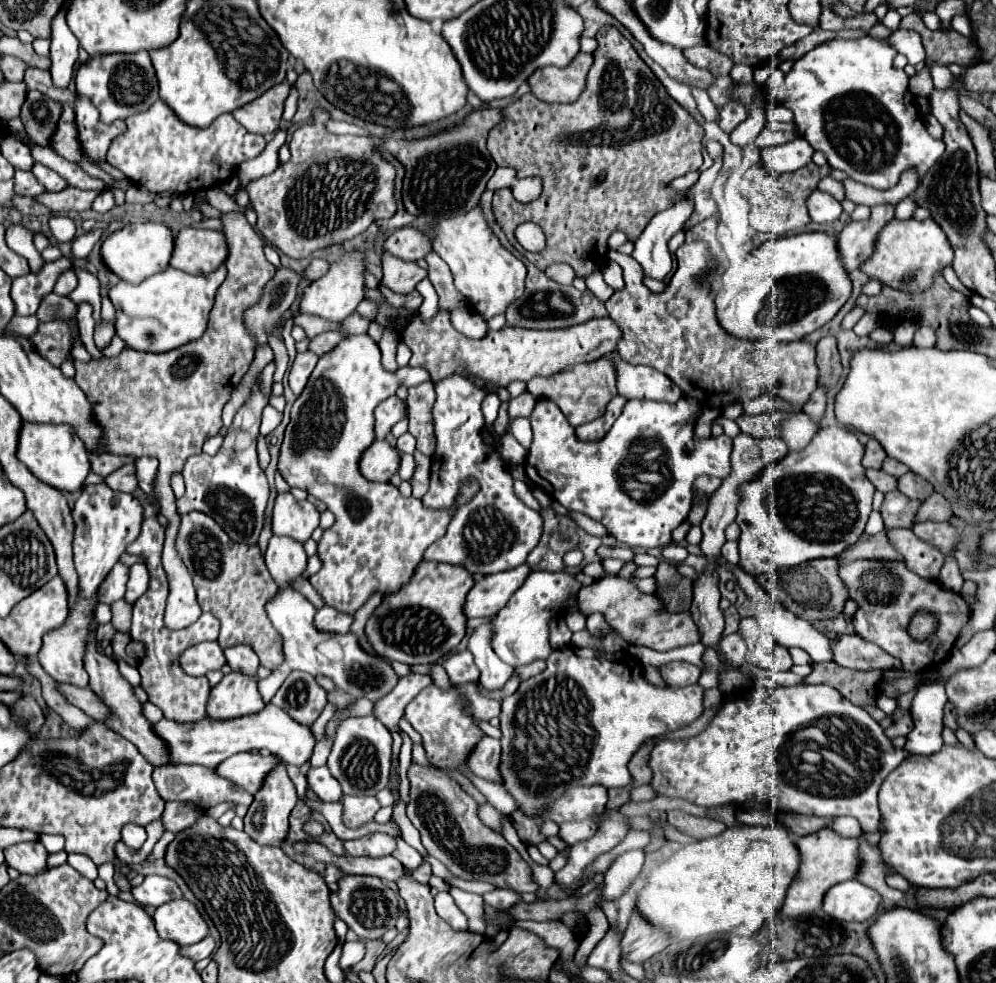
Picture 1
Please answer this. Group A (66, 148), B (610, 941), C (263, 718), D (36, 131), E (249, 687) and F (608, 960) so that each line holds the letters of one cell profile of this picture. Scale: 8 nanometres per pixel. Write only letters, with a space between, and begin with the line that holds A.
A
B F
C
D
E

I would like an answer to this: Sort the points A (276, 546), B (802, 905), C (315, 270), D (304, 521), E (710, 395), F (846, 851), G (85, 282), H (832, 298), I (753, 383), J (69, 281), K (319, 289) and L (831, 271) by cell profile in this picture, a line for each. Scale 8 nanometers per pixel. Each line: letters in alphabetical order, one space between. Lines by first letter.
A
B F
C
D
E I
G
H L
J
K

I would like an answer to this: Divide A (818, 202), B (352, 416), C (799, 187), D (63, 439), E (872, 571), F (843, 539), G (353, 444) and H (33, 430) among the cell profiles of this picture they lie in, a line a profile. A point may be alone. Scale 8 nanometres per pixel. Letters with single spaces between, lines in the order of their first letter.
A
B G
C
D H
E
F

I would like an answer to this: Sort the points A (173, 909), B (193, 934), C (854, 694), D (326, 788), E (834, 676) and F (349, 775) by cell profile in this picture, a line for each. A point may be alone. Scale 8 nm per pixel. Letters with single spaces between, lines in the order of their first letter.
A B
C E
D
F

